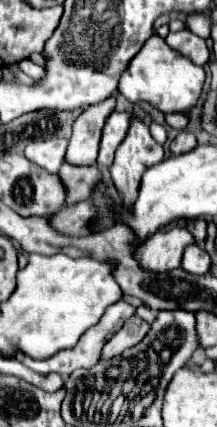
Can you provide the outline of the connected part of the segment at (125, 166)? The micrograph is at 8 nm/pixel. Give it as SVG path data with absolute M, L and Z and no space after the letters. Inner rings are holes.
M134 118L128 138L120 144L116 160L110 168L114 186L126 208L130 208L136 202L144 170L162 160L164 160L162 146L154 142L154 138L148 132L148 126L142 124L138 118Z

